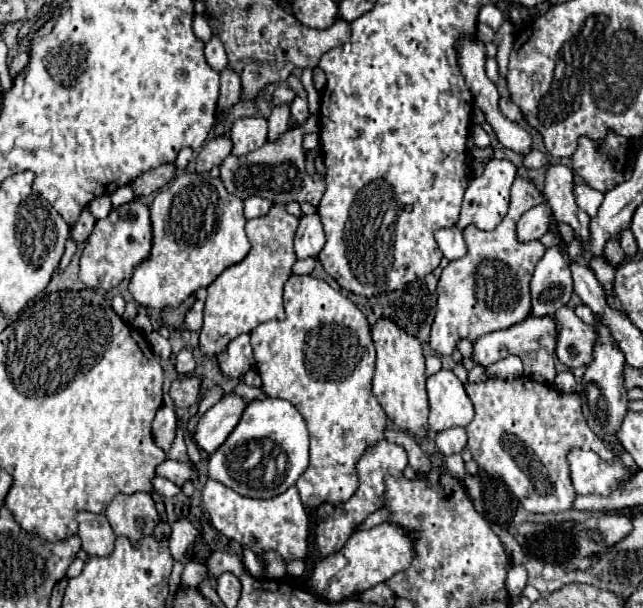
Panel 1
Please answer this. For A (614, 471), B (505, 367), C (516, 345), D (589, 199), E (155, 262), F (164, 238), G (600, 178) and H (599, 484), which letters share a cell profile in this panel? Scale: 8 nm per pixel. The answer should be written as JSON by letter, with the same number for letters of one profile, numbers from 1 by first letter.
{"A":1,"B":2,"C":3,"D":4,"E":5,"F":5,"G":6,"H":1}

